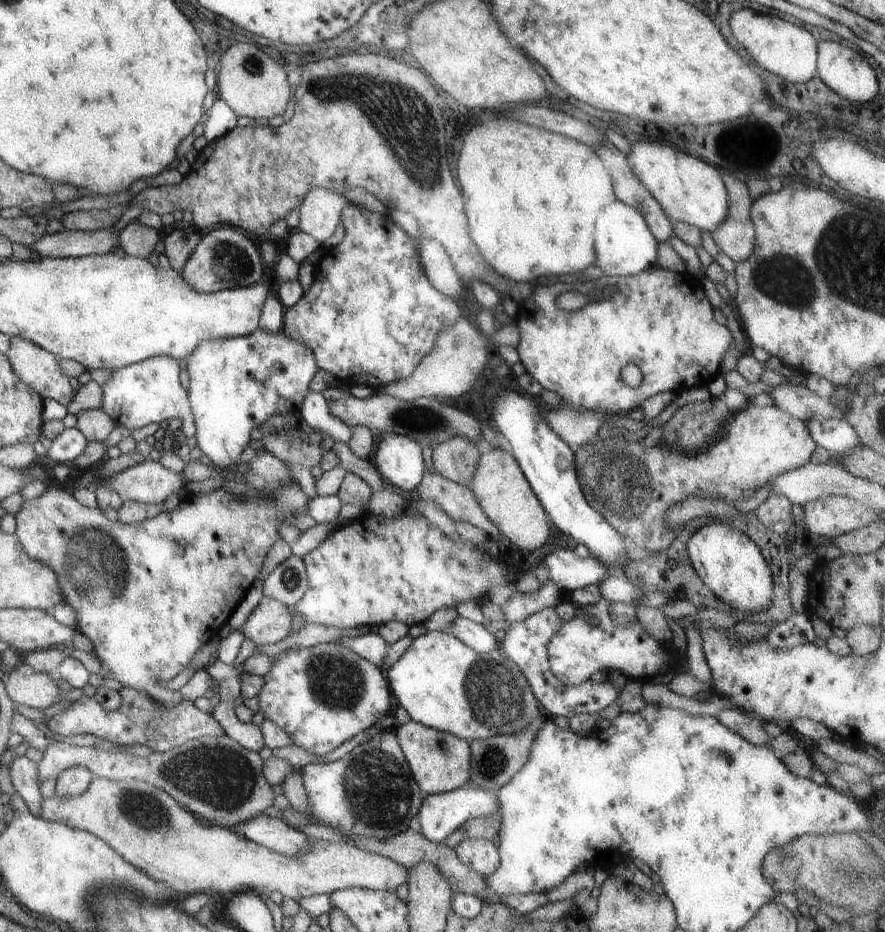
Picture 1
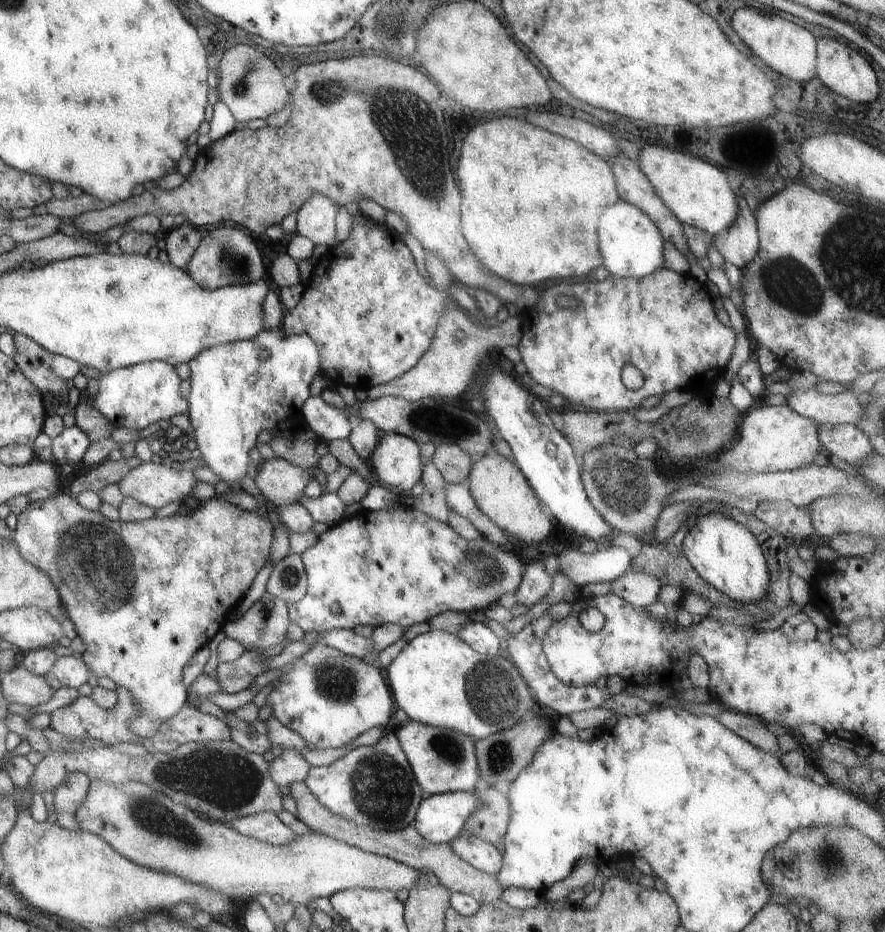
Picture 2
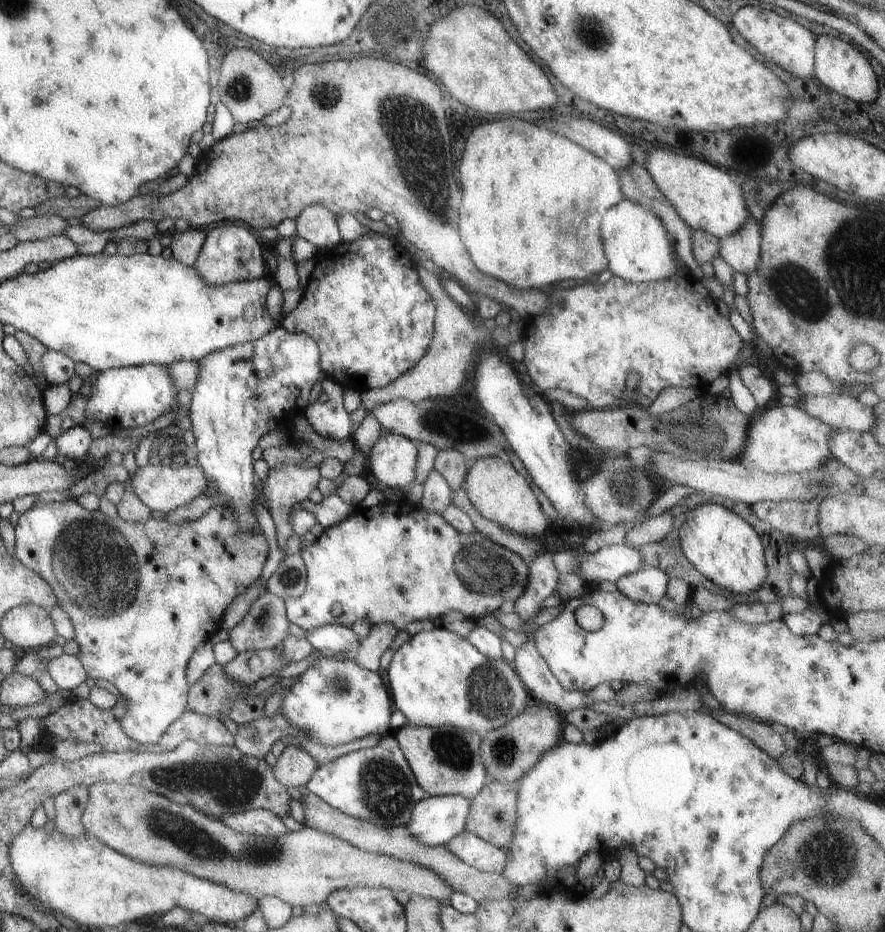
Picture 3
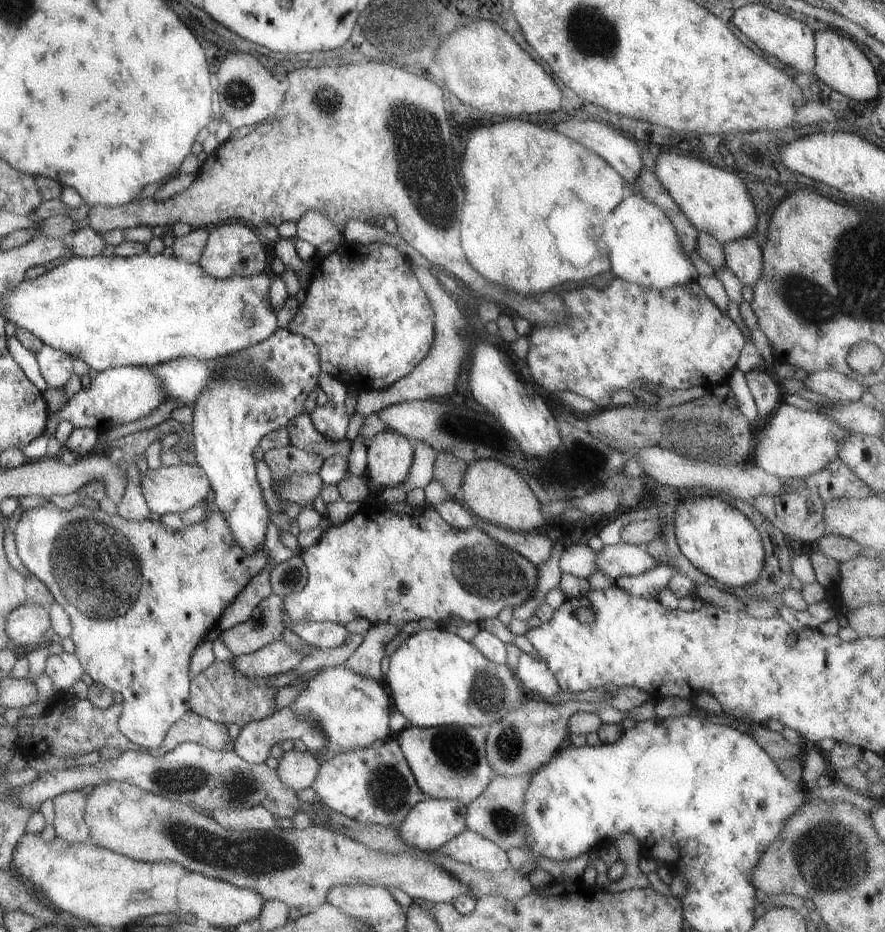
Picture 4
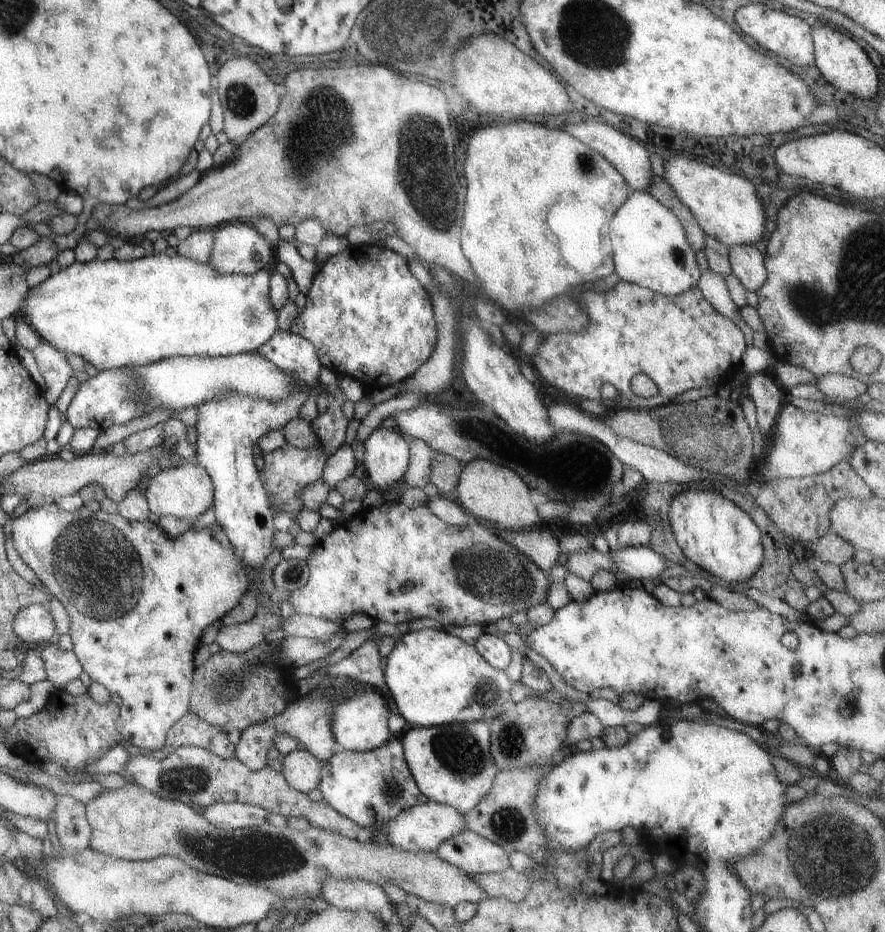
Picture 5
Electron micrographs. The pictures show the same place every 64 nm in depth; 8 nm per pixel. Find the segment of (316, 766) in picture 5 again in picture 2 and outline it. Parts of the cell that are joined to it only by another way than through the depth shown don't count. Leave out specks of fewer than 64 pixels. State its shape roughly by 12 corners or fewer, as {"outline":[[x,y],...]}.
{"outline":[[281,748],[267,768],[275,786],[307,776],[310,765],[295,748]]}

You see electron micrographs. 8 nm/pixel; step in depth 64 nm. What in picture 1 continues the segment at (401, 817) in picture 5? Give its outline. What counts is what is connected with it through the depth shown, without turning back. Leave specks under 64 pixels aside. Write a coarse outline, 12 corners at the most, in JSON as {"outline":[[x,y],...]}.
{"outline":[[471,786],[422,797],[413,825],[441,843],[463,822],[493,816],[495,789]]}

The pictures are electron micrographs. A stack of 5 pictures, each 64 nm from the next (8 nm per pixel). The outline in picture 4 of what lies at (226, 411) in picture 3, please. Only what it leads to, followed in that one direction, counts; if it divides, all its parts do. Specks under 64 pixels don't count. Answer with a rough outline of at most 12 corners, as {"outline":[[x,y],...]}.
{"outline":[[286,328],[231,352],[269,386],[213,374],[192,461],[235,544],[265,548],[253,447],[305,413],[315,344]]}

